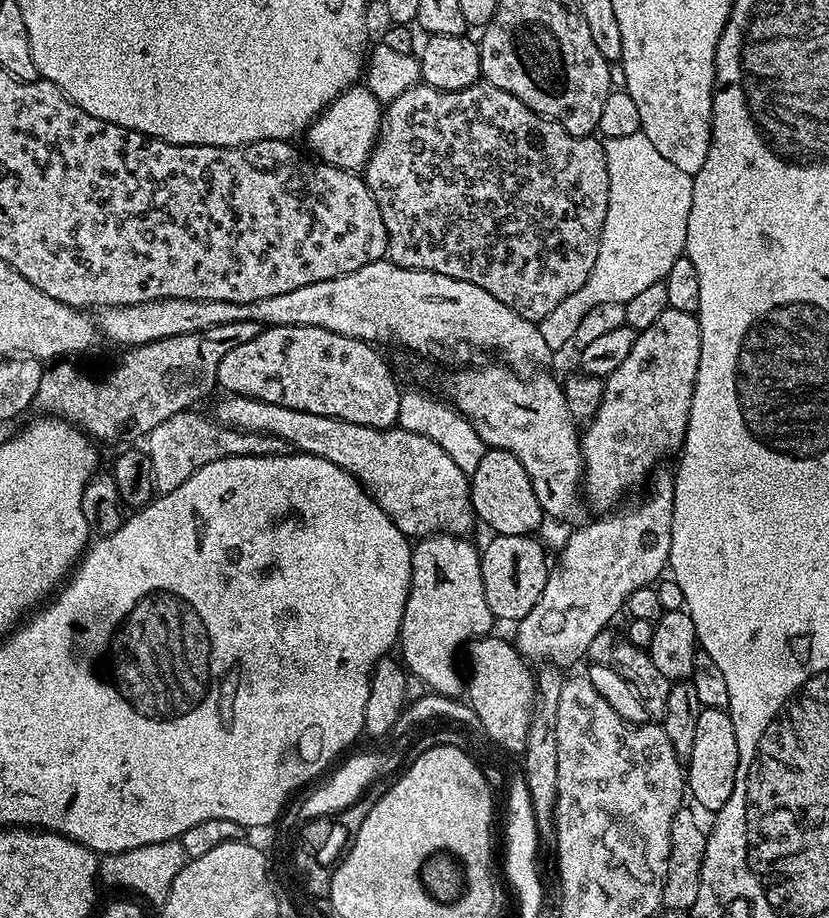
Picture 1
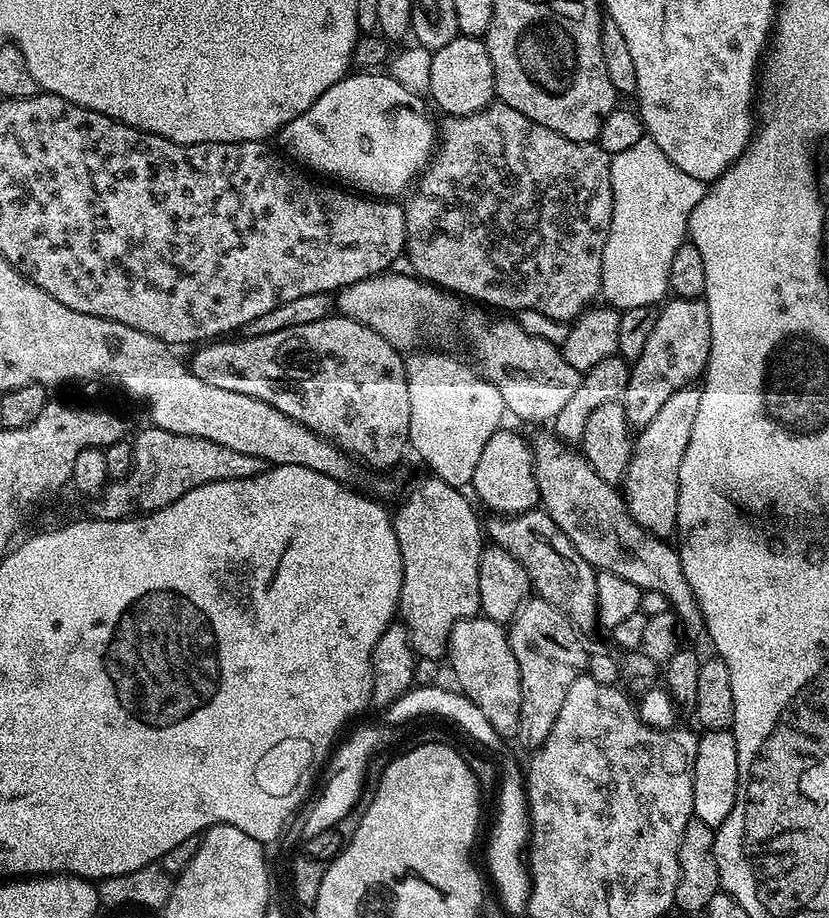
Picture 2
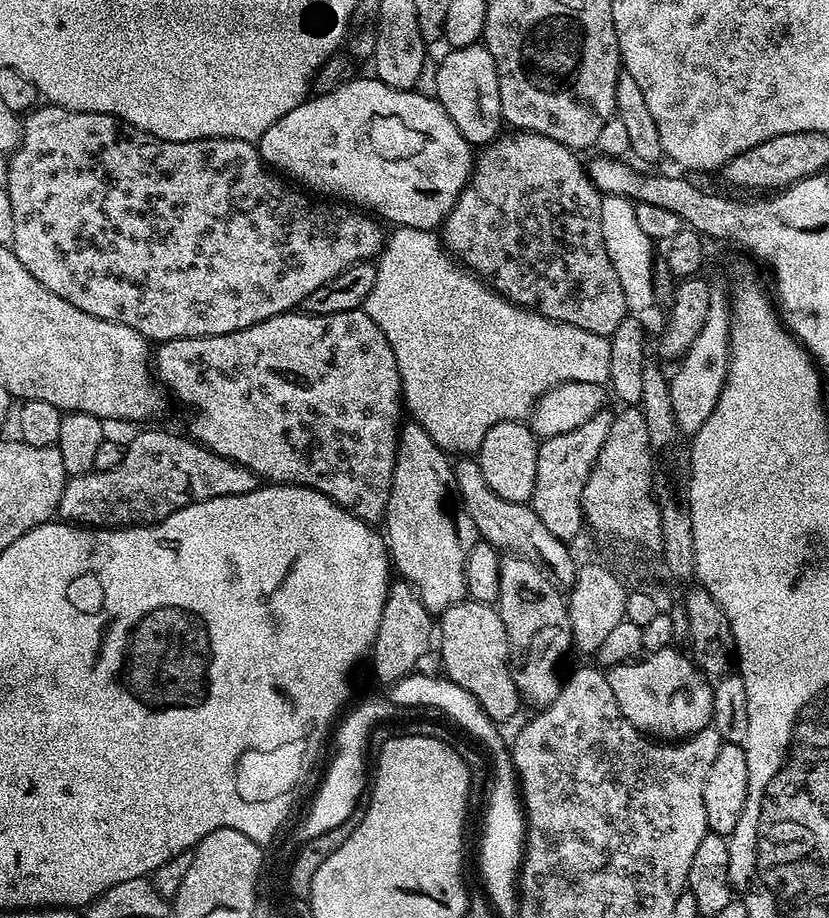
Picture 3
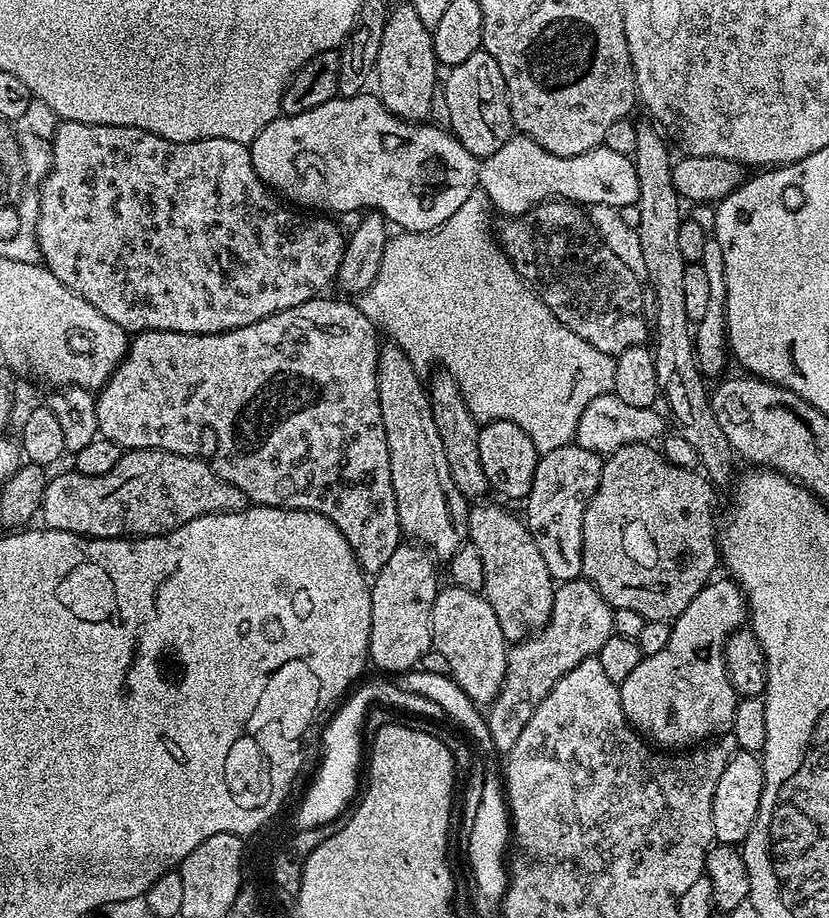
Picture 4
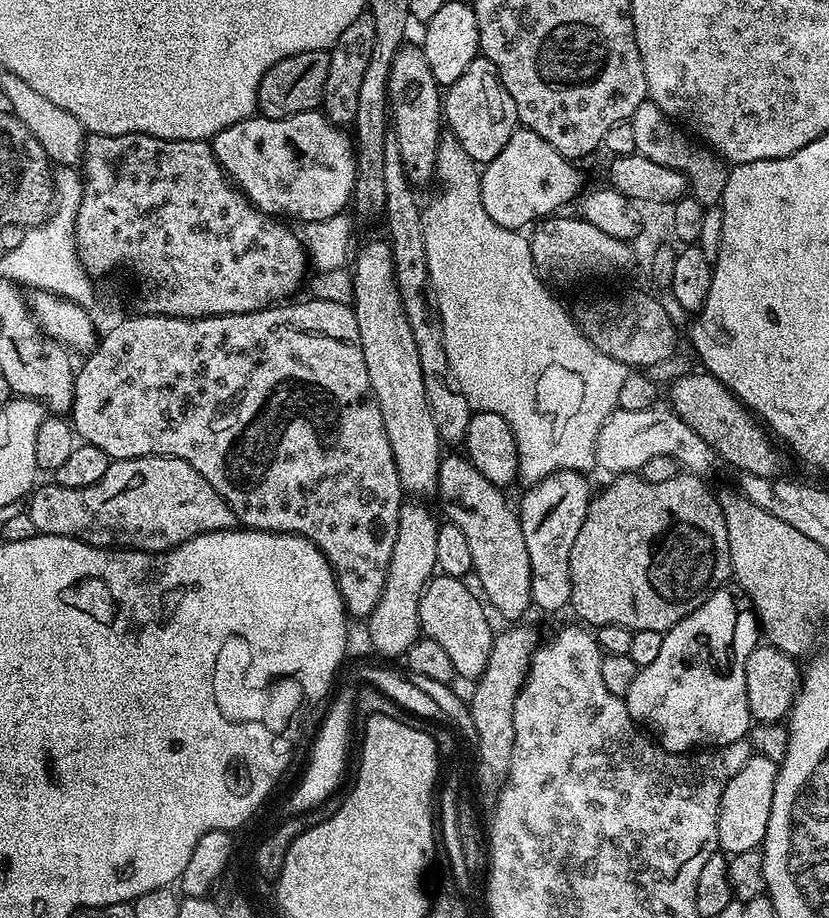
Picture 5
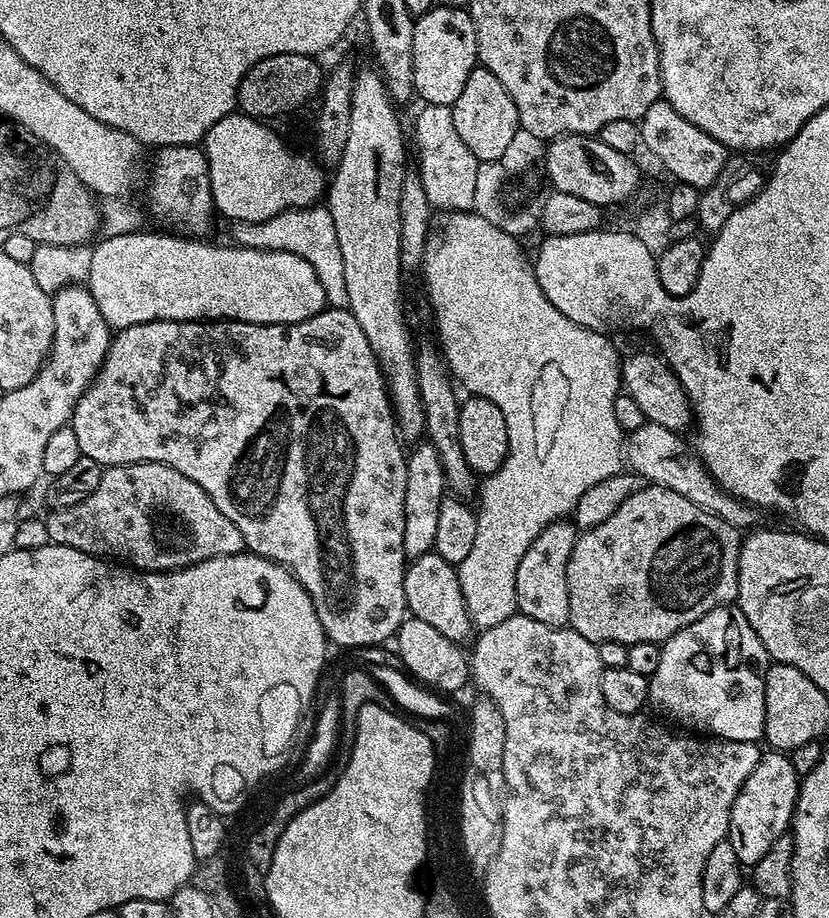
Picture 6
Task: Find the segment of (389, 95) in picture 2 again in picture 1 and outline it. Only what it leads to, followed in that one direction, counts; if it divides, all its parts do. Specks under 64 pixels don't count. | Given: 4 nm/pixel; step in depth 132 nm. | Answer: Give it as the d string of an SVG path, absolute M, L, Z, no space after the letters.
M353 86L313 120L306 133L306 139L309 146L317 152L313 153L323 163L333 164L336 168L360 170L368 163L370 154L376 147L381 119L382 104L376 100L374 94L365 86Z

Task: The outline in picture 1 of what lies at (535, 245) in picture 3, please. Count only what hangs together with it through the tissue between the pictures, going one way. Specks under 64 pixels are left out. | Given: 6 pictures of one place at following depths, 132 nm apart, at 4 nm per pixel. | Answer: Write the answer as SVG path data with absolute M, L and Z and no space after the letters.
M419 82L405 93L399 94L383 109L376 147L373 148L368 163L364 165L362 175L370 194L374 194L374 202L378 202L378 210L382 210L382 222L386 222L387 259L403 268L417 268L434 274L446 274L462 282L474 282L474 286L482 286L482 290L494 294L498 302L506 302L506 306L510 306L514 314L522 314L522 318L537 322L546 318L546 314L550 314L550 310L554 310L554 306L558 306L562 298L570 298L574 290L581 288L582 282L590 278L590 270L594 270L602 238L602 226L606 222L610 190L603 143L595 135L570 134L561 124L547 120L545 116L530 110L530 106L518 102L514 94L498 90L498 86L477 82L466 86L466 90L447 92Z

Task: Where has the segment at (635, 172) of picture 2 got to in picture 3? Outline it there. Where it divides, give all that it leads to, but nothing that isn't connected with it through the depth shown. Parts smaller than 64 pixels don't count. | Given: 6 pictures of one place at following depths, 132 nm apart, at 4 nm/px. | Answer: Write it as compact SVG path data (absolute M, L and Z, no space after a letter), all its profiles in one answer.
M604 196L600 202L600 221L602 222L602 238L606 242L606 254L610 254L610 262L614 262L614 274L618 274L618 282L622 286L622 294L626 294L626 302L633 313L641 314L648 307L656 304L654 298L654 282L652 281L653 237L643 232L635 217L636 204L625 196Z

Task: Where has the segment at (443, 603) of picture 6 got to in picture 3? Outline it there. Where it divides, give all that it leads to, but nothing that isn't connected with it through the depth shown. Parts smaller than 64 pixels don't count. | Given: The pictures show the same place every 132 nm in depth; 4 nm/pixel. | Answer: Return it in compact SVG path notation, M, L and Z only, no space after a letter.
M465 598L459 600L456 604L452 604L445 612L439 613L438 649L444 663L443 675L453 680L458 686L462 686L467 693L472 694L493 723L504 726L507 720L515 718L516 711L522 708L522 697L520 691L516 688L512 670L508 666L506 626L502 626L502 618L493 605Z

